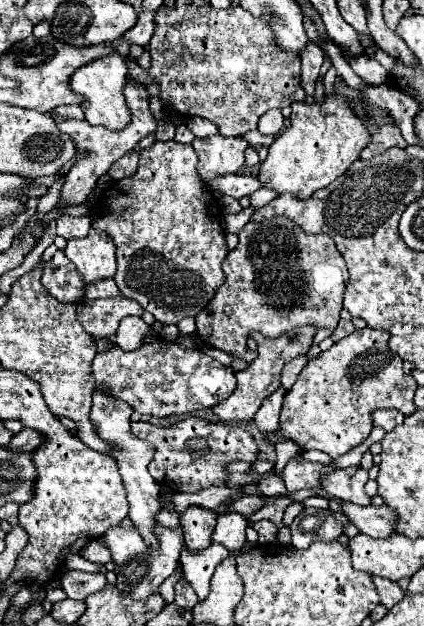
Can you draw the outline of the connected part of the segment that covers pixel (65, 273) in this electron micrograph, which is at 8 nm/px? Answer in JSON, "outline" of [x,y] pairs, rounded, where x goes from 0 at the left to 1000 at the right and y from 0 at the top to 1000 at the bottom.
{"outline":[[[132,401],[132,407],[108,420],[104,439],[99,439],[99,455],[127,471],[137,481],[189,481],[198,474],[198,452],[175,427],[175,420],[151,411],[151,401]]]}

